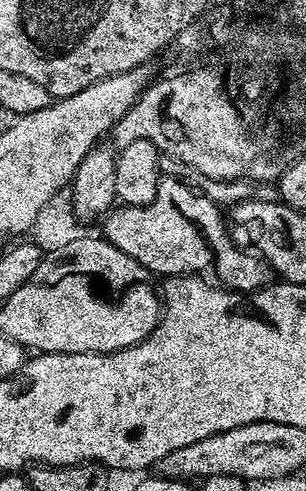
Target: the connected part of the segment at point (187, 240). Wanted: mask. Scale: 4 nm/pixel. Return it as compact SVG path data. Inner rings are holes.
M165 175L158 180L157 193L148 205L116 206L103 217L103 239L118 246L122 254L130 254L130 258L137 260L149 273L157 277L160 275L160 278L195 273L196 255L200 248L205 248L212 259L212 268L216 271L215 279L223 287L233 292L259 292L267 288L274 280L272 268L255 251L243 252L228 237L229 225L225 213L224 216L220 213L223 212L221 205L195 187L192 188Z

